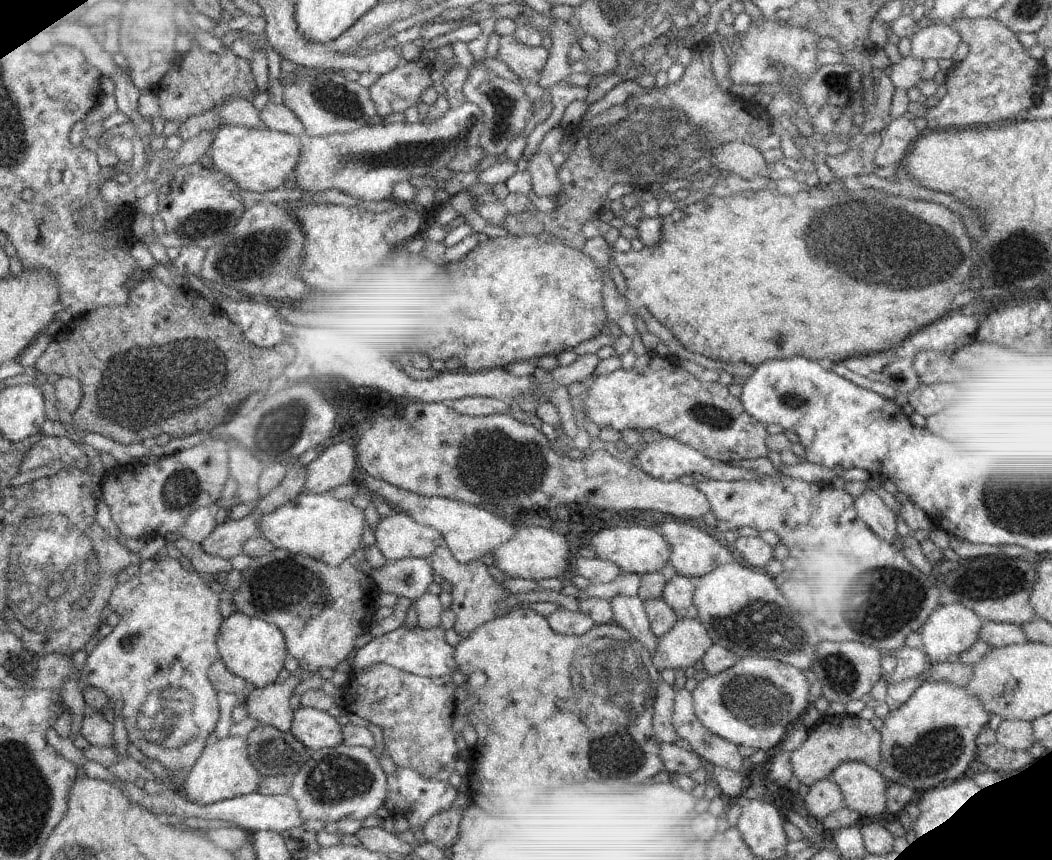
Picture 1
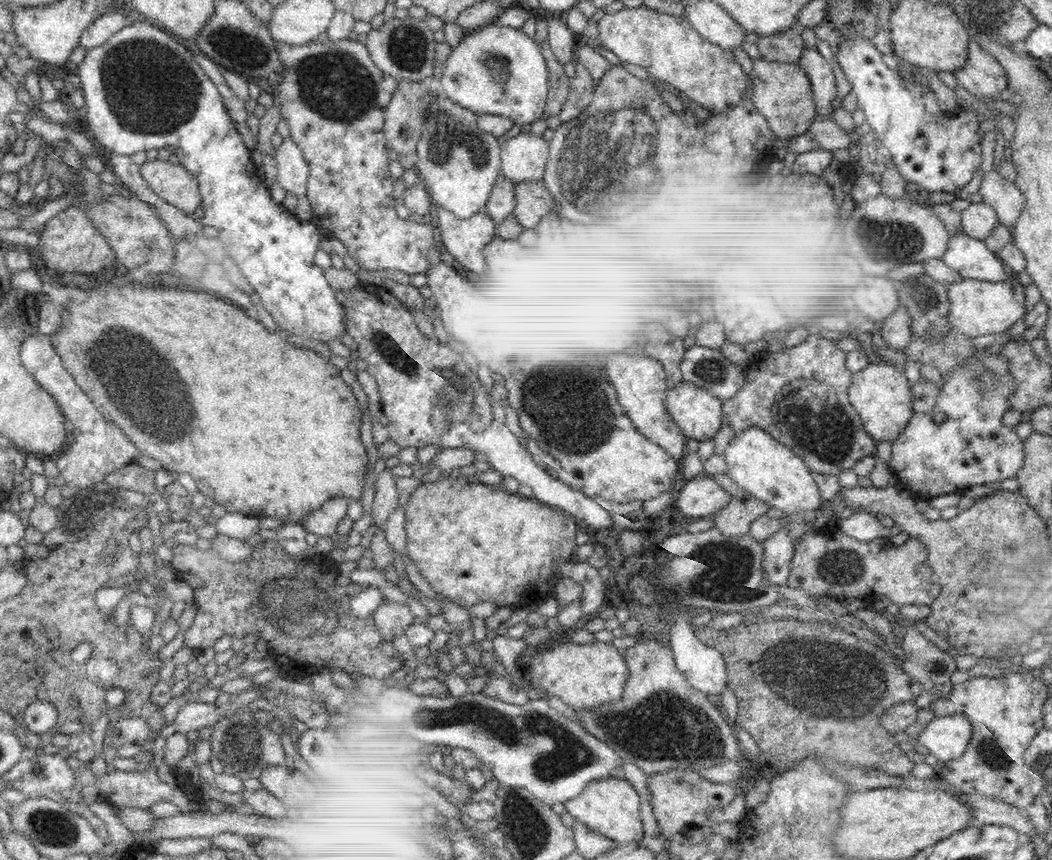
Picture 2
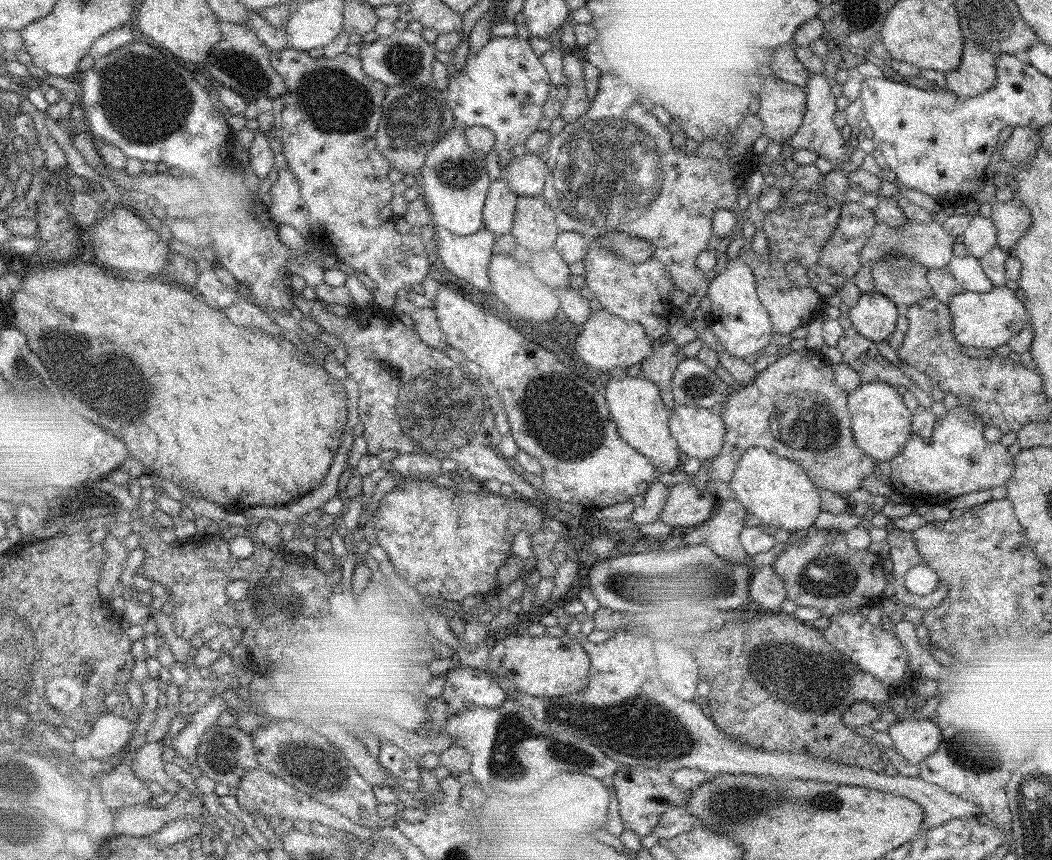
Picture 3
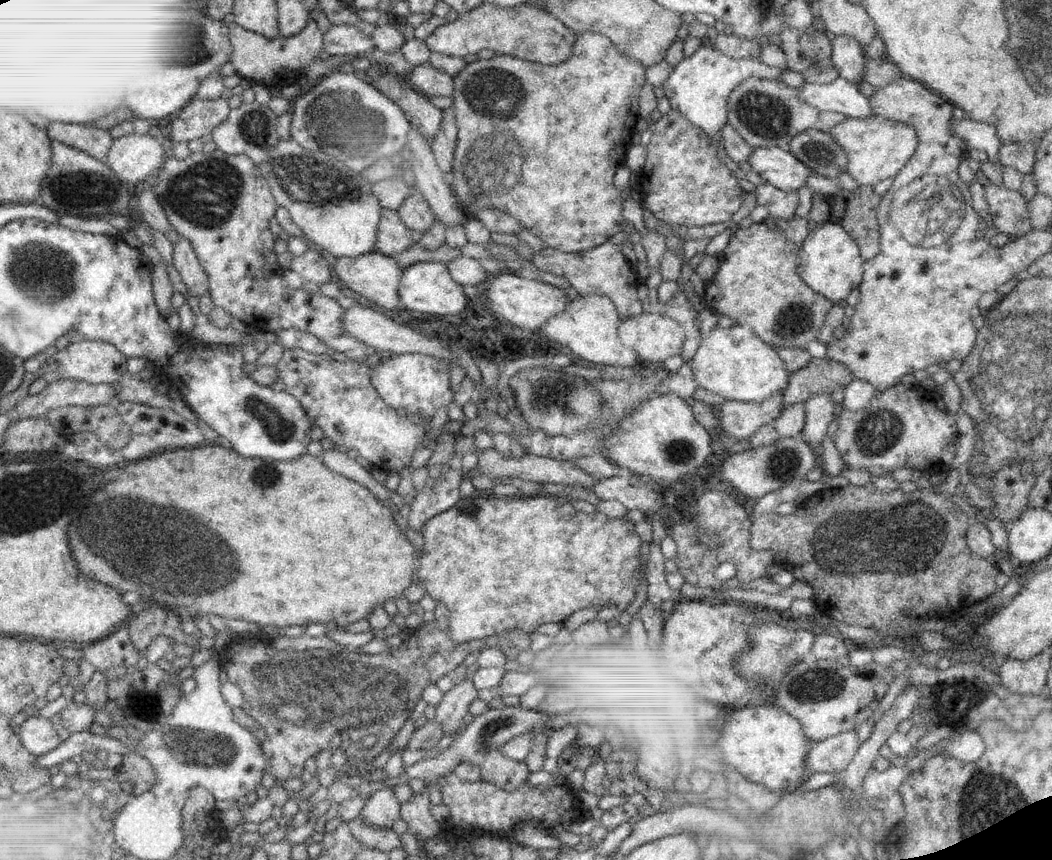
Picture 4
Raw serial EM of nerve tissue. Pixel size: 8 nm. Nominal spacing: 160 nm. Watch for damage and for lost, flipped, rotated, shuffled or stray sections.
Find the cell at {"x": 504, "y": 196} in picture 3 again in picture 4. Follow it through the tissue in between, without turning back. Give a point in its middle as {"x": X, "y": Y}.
{"x": 393, "y": 239}

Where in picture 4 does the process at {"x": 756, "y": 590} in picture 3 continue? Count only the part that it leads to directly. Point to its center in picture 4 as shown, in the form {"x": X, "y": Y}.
{"x": 819, "y": 410}

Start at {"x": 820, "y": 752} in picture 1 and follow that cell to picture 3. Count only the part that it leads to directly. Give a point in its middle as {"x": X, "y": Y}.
{"x": 433, "y": 14}

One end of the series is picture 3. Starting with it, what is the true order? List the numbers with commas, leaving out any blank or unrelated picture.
3, 2, 1, 4

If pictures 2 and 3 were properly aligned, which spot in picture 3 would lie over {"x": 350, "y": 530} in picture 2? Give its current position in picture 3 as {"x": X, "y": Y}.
{"x": 327, "y": 528}

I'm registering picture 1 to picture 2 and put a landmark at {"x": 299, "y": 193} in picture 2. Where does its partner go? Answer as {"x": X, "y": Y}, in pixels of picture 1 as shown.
{"x": 845, "y": 490}

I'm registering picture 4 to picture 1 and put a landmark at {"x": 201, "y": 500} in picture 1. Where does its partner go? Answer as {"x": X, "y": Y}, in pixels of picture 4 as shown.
{"x": 858, "y": 420}

